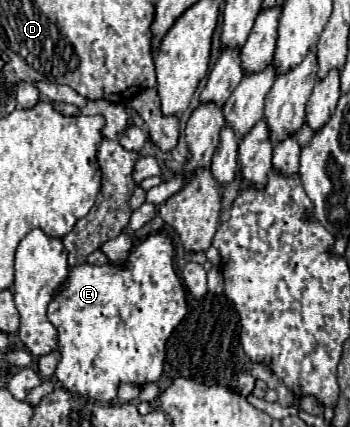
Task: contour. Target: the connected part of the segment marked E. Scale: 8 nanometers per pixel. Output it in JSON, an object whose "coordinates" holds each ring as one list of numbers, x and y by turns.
{"coordinates":[[152,234,132,248,124,266,82,264,70,270,64,280,64,290,56,294,48,306,48,320,58,330,58,350,62,354,56,378,68,392,110,404,116,400,120,384,128,382,144,386,162,376,166,340,186,316,186,292,172,266,172,258,174,248,170,238,164,234]]}

